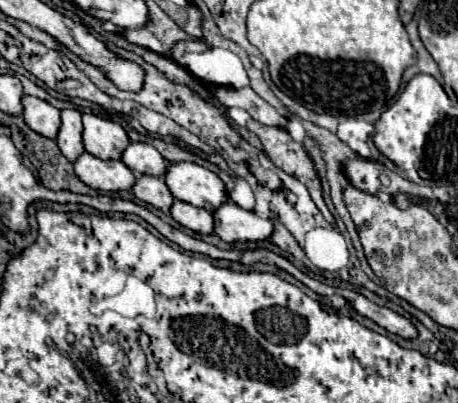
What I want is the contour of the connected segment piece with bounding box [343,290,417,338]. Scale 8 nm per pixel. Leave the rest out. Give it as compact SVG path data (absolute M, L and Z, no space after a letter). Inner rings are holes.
M343 290L343 296L345 300L365 318L373 320L375 324L379 324L381 328L385 328L387 332L391 334L397 334L401 338L415 338L417 336L417 330L415 326L401 314L393 312L391 308L387 306L379 306L371 300L367 300L363 294L357 294L353 290Z

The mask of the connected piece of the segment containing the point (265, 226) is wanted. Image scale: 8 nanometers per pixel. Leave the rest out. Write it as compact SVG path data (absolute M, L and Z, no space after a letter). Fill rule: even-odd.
M225 200L215 212L213 212L213 232L225 240L225 242L259 242L267 240L273 234L271 220L259 218L255 212L239 208L235 202Z

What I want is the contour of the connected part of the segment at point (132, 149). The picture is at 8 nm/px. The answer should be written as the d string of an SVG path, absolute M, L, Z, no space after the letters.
M129 142L129 146L123 150L121 160L135 172L135 174L151 174L161 176L167 170L167 162L163 156L145 142Z

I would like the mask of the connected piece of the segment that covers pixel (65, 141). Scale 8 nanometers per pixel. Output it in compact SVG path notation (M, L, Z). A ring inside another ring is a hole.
M61 110L61 128L57 134L57 146L67 156L67 160L75 162L75 156L83 152L83 124L81 124L81 114L77 110Z

